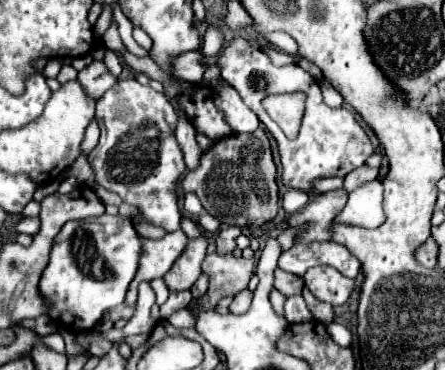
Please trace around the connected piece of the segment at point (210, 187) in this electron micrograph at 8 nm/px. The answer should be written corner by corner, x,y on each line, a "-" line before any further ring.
256,129
248,135
234,133
218,141
210,151
202,155
200,167
186,173
186,177
182,179
182,189
194,191
200,197
202,207
222,225
260,227
272,221
280,209
280,203
276,187
276,165
272,161
266,131

